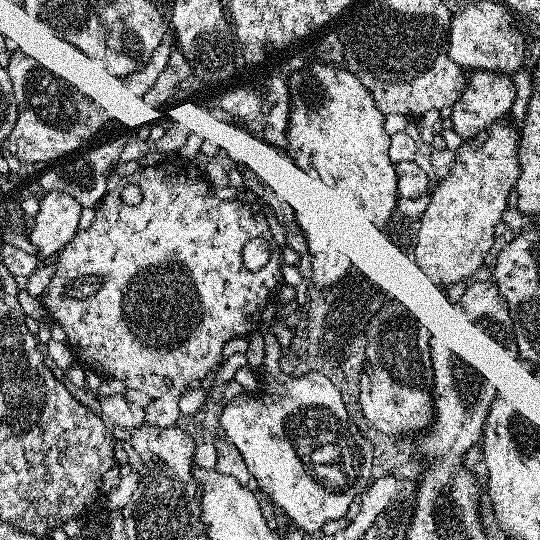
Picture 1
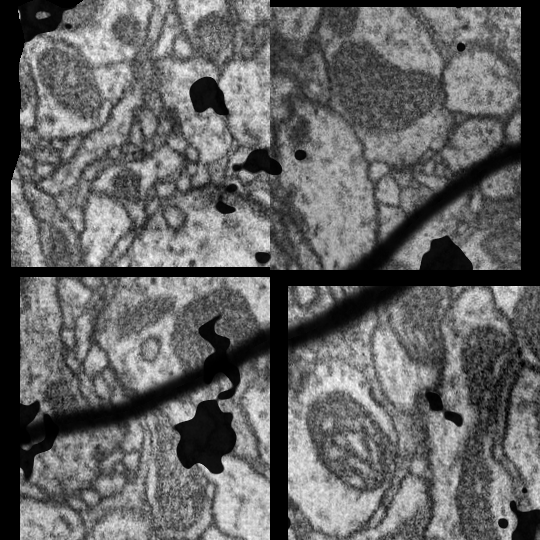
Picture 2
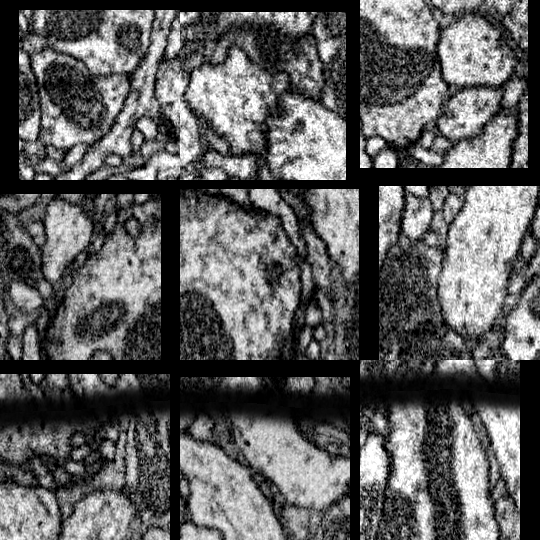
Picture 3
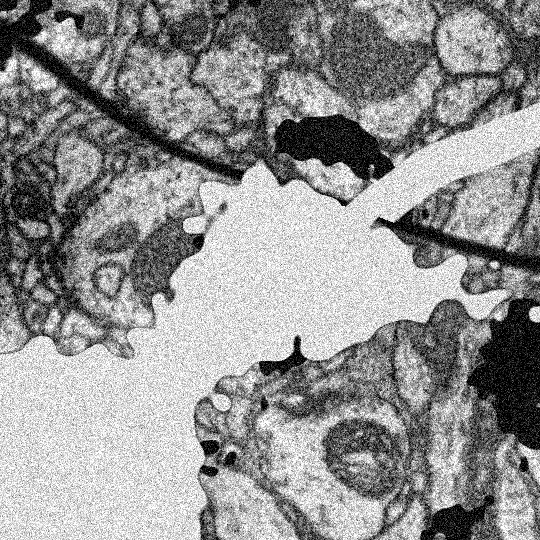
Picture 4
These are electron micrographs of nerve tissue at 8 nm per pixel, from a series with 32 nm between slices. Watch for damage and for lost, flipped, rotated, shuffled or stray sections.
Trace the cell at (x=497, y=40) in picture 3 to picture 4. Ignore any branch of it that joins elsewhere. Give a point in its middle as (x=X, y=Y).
(x=471, y=42)

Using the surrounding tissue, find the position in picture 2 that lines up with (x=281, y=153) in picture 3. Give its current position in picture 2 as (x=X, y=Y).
(x=285, y=158)

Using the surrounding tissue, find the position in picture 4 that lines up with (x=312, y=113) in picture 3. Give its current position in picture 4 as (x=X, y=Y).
(x=312, y=89)

